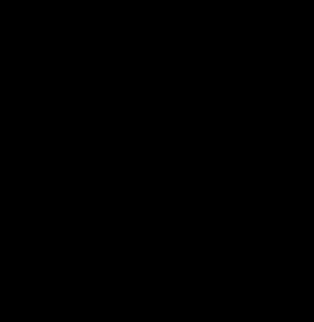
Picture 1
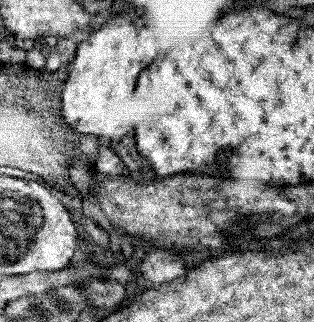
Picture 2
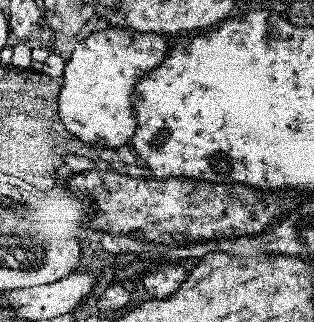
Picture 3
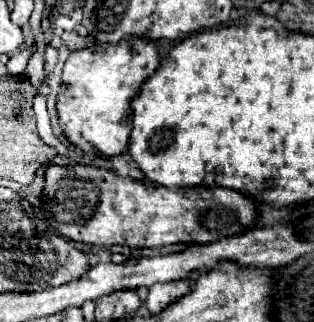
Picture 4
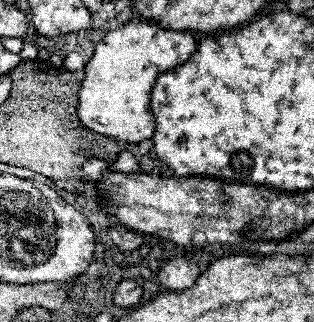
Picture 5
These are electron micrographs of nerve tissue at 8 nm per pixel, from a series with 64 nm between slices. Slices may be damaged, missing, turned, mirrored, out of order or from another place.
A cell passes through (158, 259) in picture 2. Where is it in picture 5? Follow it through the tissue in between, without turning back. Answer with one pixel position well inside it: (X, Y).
(178, 274)

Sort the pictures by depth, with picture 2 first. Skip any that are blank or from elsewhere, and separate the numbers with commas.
2, 5, 3, 4

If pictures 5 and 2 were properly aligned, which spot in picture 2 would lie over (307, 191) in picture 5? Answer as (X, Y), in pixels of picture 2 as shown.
(296, 187)

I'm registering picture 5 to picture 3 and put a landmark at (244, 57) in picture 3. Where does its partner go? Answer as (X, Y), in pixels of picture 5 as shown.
(266, 61)

